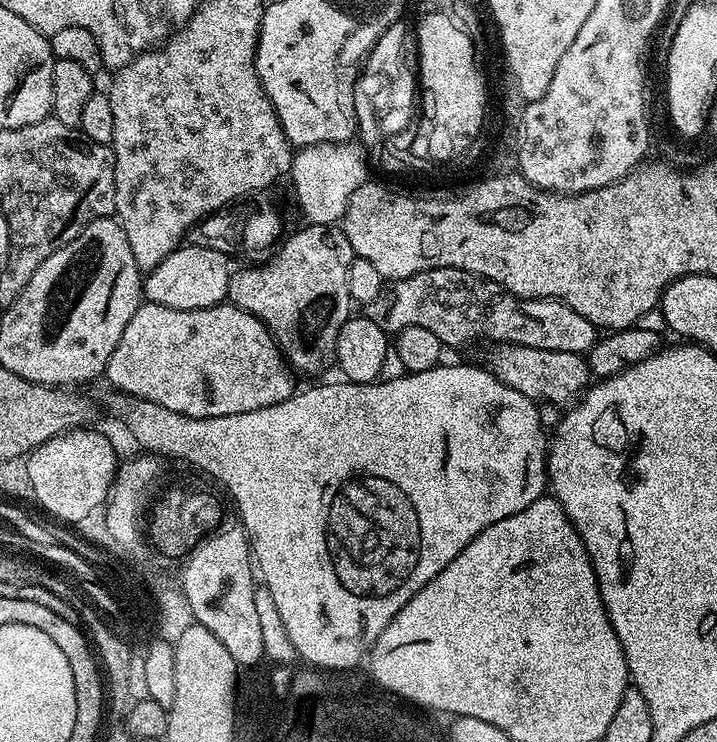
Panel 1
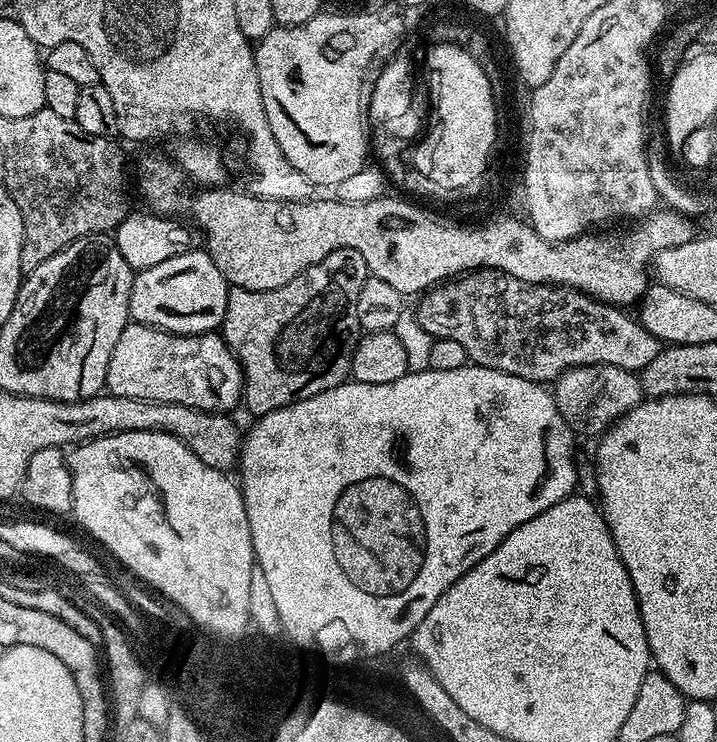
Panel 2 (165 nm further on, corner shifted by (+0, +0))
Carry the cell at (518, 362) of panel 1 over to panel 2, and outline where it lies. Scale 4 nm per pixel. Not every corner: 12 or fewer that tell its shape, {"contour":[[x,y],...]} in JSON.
{"contour":[[583,364],[556,377],[558,410],[593,438],[645,399],[637,373]]}

